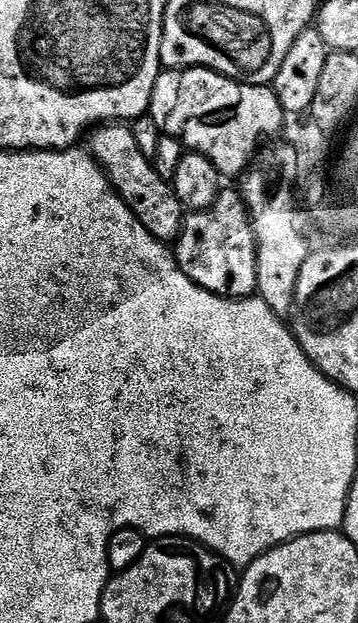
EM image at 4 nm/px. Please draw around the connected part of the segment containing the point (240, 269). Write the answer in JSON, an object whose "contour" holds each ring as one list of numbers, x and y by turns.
{"contour":[[222,189,207,210,190,213,175,243,181,271,195,284,220,298,251,298,257,289,257,244,242,195]]}

